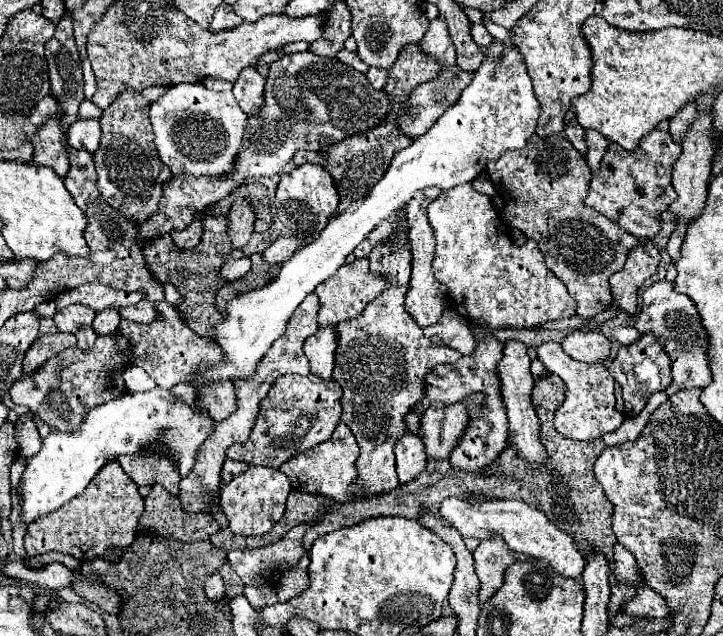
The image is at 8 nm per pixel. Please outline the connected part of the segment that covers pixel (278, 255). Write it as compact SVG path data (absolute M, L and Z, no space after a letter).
M279 237L275 243L271 243L265 251L263 251L263 257L269 265L273 263L285 263L295 251L299 249L299 239L295 237Z

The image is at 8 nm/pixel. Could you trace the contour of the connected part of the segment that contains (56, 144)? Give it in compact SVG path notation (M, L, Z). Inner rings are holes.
M59 119L47 121L43 127L37 129L33 137L33 163L49 165L57 175L67 173L67 153L63 151L63 133L59 129Z

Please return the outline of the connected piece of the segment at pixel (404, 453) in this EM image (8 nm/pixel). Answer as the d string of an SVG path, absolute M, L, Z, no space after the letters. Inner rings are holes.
M405 431L405 435L397 441L395 457L397 457L399 483L407 483L425 471L427 457L423 455L423 443L411 431Z

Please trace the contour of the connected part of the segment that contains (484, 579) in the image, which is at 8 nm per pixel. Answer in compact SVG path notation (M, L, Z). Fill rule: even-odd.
M495 535L491 539L483 539L477 545L477 549L473 551L473 559L477 577L481 579L479 601L485 603L501 589L505 569L515 561L523 561L525 557L511 551L507 543L499 535Z

